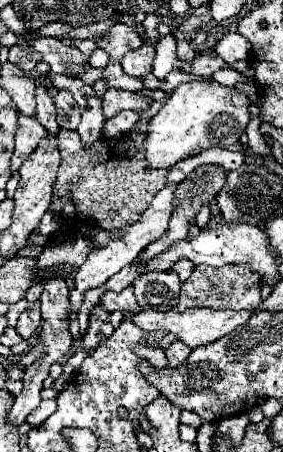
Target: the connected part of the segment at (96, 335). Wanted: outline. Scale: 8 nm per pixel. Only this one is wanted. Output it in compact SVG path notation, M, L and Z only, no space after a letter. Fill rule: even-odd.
M96 305L90 311L90 327L82 333L80 337L80 347L84 351L92 351L96 349L104 339L108 339L112 335L114 327L110 323L110 313L104 311L100 305Z

